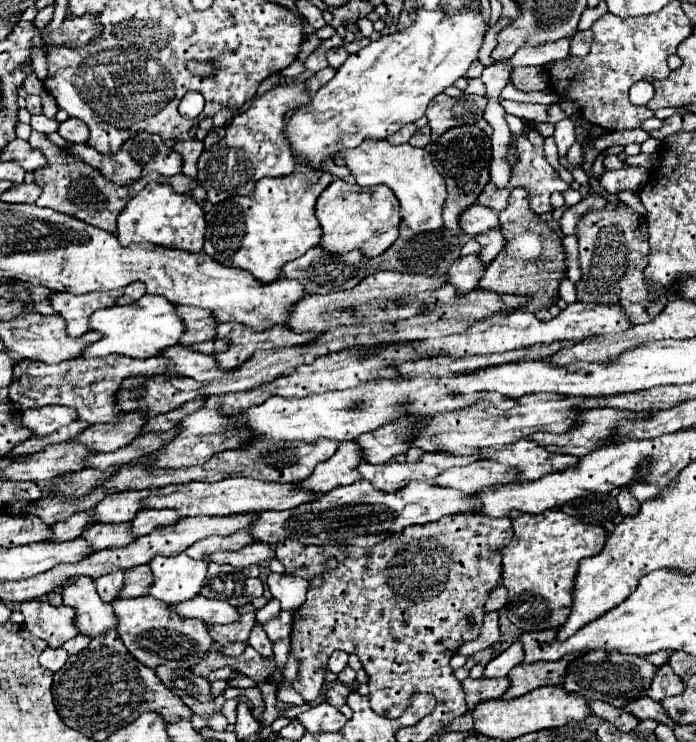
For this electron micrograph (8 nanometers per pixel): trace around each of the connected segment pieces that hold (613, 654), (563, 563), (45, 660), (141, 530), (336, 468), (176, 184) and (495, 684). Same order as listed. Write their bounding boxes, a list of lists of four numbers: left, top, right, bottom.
[[563,651,659,709],[503,509,607,631],[39,647,69,671],[131,509,181,537],[301,443,363,493],[29,131,197,233],[461,677,511,709]]

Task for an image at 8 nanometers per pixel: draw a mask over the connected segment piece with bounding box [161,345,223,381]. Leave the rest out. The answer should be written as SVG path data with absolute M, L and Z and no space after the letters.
M175 345L163 351L163 359L171 359L175 371L183 377L191 377L195 381L213 381L223 375L223 369L217 367L213 355L195 353L183 345Z

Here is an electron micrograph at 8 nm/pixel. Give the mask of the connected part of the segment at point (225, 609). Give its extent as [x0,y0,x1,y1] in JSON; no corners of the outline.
[171,597,239,625]

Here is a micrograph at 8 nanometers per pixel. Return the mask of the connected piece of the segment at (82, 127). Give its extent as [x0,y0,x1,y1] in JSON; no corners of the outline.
[59,119,89,143]

